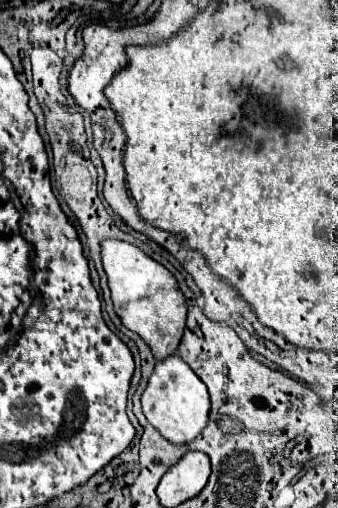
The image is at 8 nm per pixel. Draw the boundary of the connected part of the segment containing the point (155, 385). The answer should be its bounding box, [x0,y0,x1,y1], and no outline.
[141,354,209,444]

